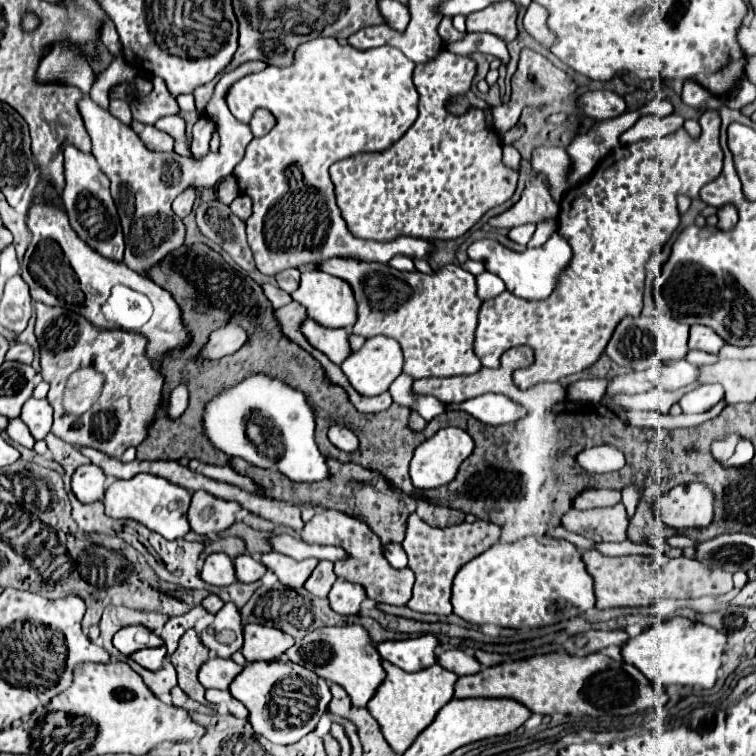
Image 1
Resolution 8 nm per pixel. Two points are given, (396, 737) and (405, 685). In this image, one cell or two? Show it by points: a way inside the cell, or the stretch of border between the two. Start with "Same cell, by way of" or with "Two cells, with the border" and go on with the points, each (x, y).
Same cell, by way of (404, 712)

